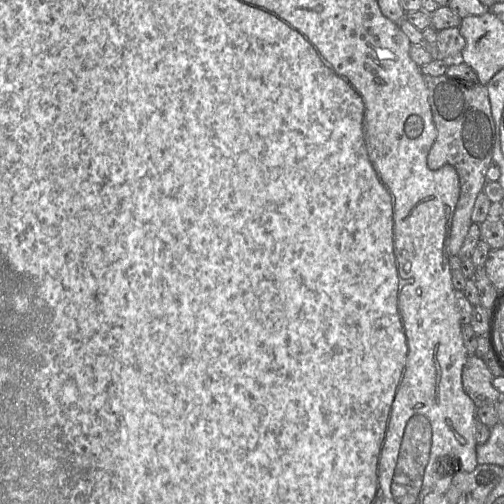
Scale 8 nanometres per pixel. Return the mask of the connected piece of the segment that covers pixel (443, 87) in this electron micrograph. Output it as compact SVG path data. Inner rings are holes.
M445 74L425 76L425 80L437 129L436 140L427 156L427 165L431 170L437 170L444 165L453 166L460 182L460 194L454 210L449 237L449 254L458 255L472 224L471 216L476 198L487 183L486 172L491 163L494 163L496 126L486 85L461 81Z

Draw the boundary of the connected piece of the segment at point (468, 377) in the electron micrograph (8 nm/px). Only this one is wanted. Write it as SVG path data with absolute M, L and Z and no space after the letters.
M469 355L462 369L462 385L476 407L496 405L502 395L493 386L493 374L476 355Z

